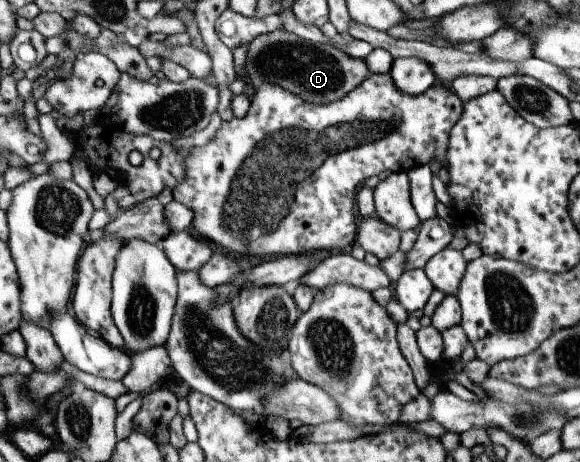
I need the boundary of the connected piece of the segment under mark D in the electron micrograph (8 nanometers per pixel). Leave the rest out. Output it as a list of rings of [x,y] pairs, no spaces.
[[[283,29],[252,39],[246,45],[243,69],[255,90],[264,84],[271,84],[295,94],[312,106],[322,106],[341,99],[369,75],[362,59],[352,58],[327,44],[303,41]]]

